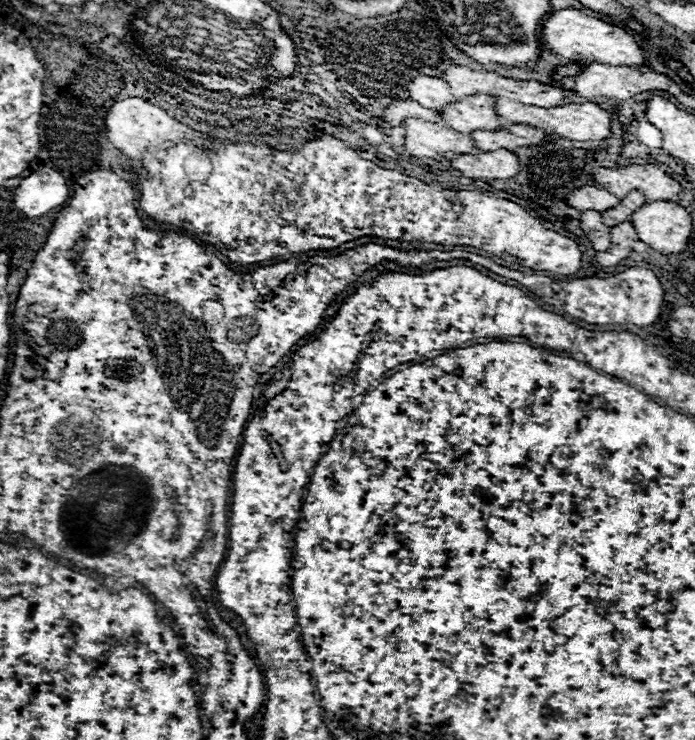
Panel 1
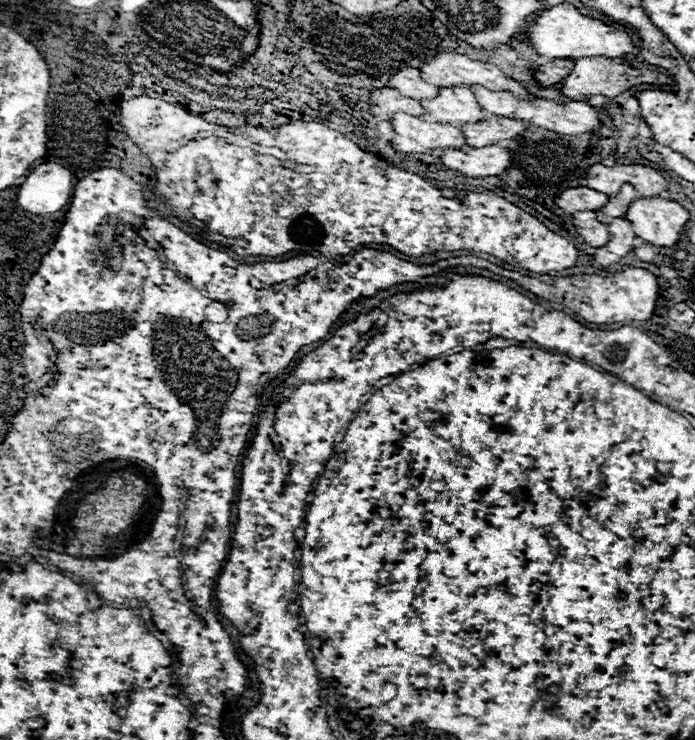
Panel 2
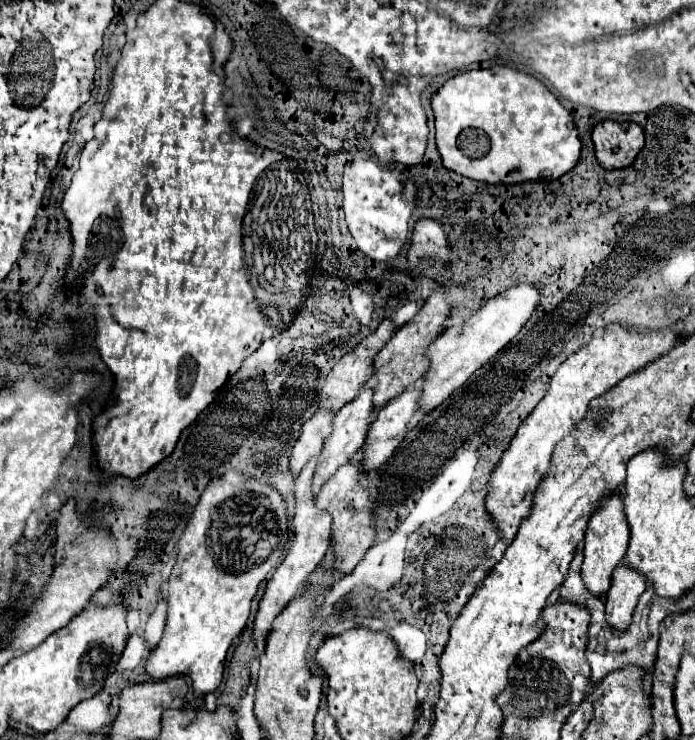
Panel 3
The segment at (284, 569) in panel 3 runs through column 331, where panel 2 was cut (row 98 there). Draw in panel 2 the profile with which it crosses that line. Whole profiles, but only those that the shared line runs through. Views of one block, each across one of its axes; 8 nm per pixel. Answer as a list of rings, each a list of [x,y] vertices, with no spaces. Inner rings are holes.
[[[438,54],[434,56],[430,62],[424,62],[422,68],[422,78],[426,78],[426,82],[430,82],[432,86],[484,86],[492,92],[498,90],[508,90],[514,92],[514,98],[526,100],[526,98],[536,98],[534,94],[528,92],[526,86],[522,86],[520,82],[508,78],[500,68],[496,68],[494,64],[488,62],[476,62],[470,60],[462,54]]]

